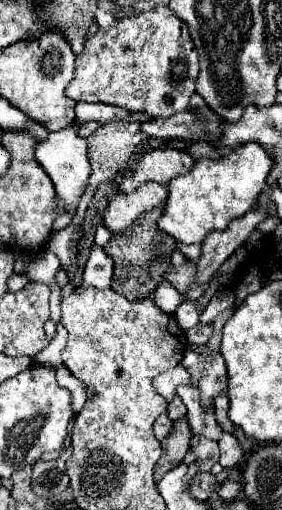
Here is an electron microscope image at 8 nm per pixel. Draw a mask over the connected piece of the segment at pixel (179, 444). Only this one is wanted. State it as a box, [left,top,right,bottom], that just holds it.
[154,417,192,481]

